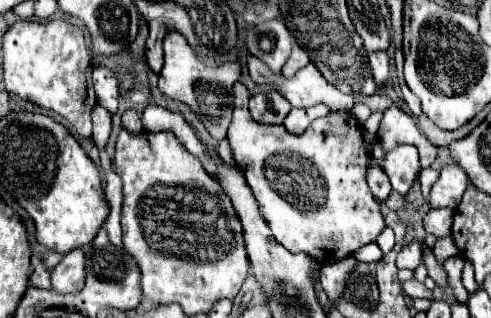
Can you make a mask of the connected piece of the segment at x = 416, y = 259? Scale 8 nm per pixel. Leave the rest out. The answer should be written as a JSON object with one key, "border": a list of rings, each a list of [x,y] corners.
{"border":[[[418,242],[406,244],[406,246],[398,252],[398,258],[396,258],[396,266],[398,266],[400,270],[402,270],[402,268],[414,270],[420,262],[422,262],[422,250],[420,250],[420,244],[418,244]]]}

